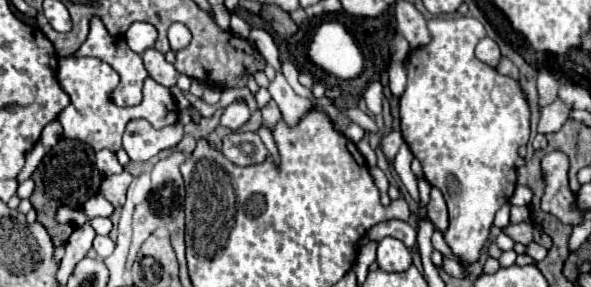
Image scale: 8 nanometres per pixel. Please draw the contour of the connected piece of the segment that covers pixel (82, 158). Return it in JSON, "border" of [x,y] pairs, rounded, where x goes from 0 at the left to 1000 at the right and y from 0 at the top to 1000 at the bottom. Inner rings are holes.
{"border":[[[103,477],[100,498],[90,519],[80,526],[80,547],[69,561],[69,582],[56,603],[56,631],[59,631],[59,666],[52,679],[52,707],[63,728],[63,770],[73,777],[86,805],[86,826],[90,826],[93,854],[107,854],[117,833],[117,819],[124,812],[127,784],[120,784],[120,777],[113,777],[113,784],[96,777],[96,763],[93,763],[96,728],[107,707],[117,714],[120,728],[137,728],[137,714],[151,686],[168,672],[168,645],[174,631],[174,610],[171,603],[164,610],[157,512],[147,505],[147,498],[134,505],[134,491],[120,491],[120,484]],[[83,582],[90,582],[90,589],[83,589]],[[90,603],[93,603],[93,624],[83,631],[83,617],[90,617]]]}

